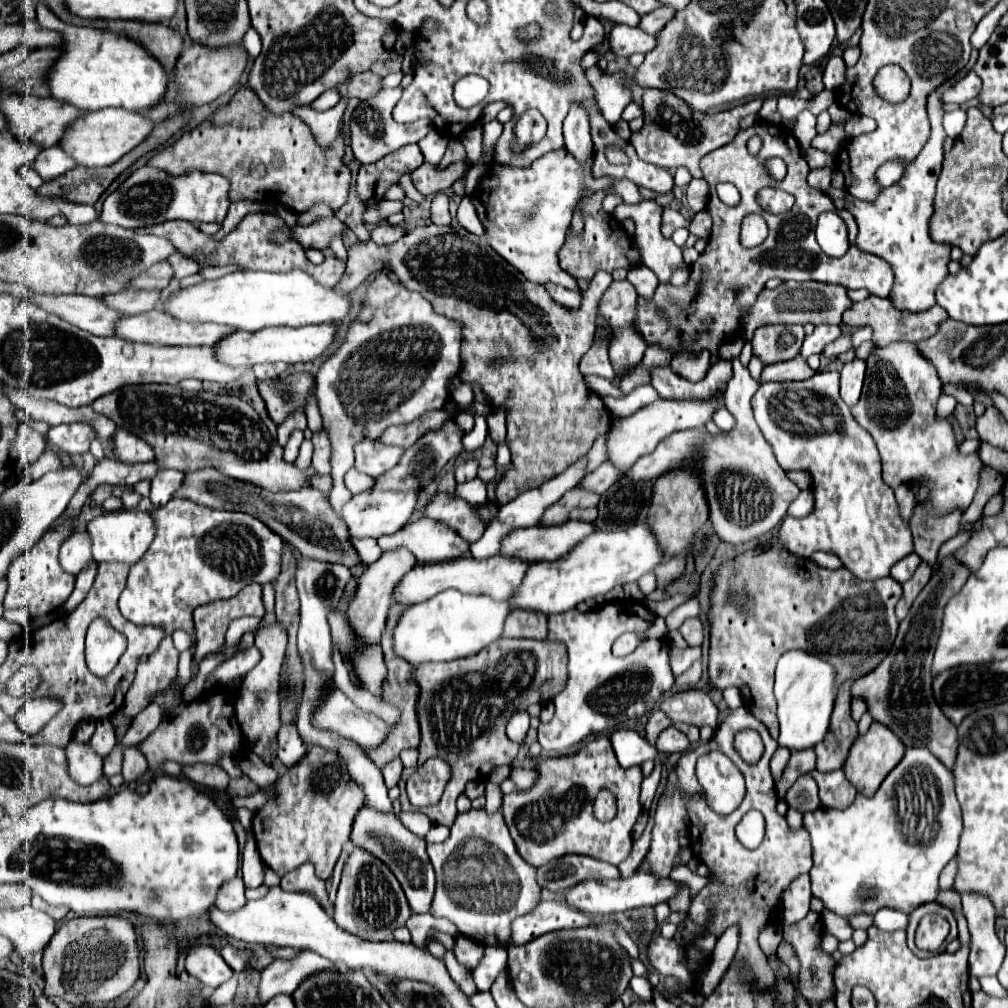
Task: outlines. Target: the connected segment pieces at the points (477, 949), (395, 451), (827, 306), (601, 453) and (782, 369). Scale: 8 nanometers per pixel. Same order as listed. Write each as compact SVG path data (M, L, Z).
M457 936L455 956L465 968L475 968L477 962L483 958L483 948L471 942L467 936Z
M365 438L355 446L355 468L369 476L379 476L391 470L403 454L403 448L385 446L377 440Z
M781 282L775 290L763 290L749 312L749 318L743 322L741 338L751 342L755 330L767 324L841 324L843 310L851 304L845 286L825 284L825 282Z
M599 436L599 438L595 440L591 452L587 454L587 472L593 472L601 462L605 462L605 458L607 458L605 442L607 442L607 436Z
M799 354L793 360L769 364L763 368L761 384L763 382L787 382L787 380L807 380L815 374L815 370L807 364L807 360Z

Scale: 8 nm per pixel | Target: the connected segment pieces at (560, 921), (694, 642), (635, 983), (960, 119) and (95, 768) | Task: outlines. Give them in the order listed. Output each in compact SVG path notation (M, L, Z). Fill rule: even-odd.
M547 900L535 906L531 914L525 914L513 920L511 942L527 944L533 938L547 934L547 932L555 932L563 928L583 928L583 926L593 926L593 920L587 914L567 906L565 902Z
M687 618L679 632L689 646L699 646L703 642L703 624L699 618Z
M634 976L629 983L629 987L641 999L645 1001L653 1000L652 986L647 980Z
M955 110L955 112L947 112L945 118L943 118L943 126L945 126L945 132L949 138L957 138L965 126L965 120L967 120L967 112L965 110Z
M71 740L67 744L67 762L71 778L81 786L89 786L103 776L103 758L97 756L87 744Z

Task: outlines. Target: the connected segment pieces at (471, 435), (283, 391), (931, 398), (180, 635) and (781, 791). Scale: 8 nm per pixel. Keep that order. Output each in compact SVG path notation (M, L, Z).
M475 416L473 430L463 436L465 452L475 452L477 448L481 448L485 438L487 438L487 420L485 420L485 416Z
M293 372L271 380L257 380L257 390L265 402L269 418L279 424L291 410L305 410L307 398L315 394L315 376Z
M895 342L867 358L867 376L859 402L851 408L853 418L871 434L877 444L883 462L883 480L887 486L897 488L899 484L927 484L931 490L929 502L933 502L935 514L943 516L955 508L965 510L979 486L979 472L983 462L979 456L959 456L953 428L947 420L935 418L935 404L941 394L941 380L931 362L927 362L911 342Z
M177 630L177 632L173 634L173 644L175 644L175 648L177 648L179 652L187 650L187 648L191 646L191 642L193 642L193 636L189 636L189 634L183 632L183 630Z
M801 750L801 752L793 752L791 760L783 772L783 778L775 784L777 796L779 799L785 798L785 792L793 786L793 782L800 776L813 772L815 770L815 752L809 750Z

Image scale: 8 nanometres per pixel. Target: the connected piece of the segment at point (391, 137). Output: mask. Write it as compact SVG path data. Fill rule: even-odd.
M387 88L387 90L381 90L379 94L375 94L375 98L367 98L367 102L359 102L359 106L355 108L355 112L351 116L351 124L349 124L349 136L351 136L353 156L359 164L377 162L383 156L399 150L405 144L419 142L433 128L433 124L429 120L413 122L413 124L395 122L393 116L391 116L391 110L393 110L393 106L397 104L399 98L401 98L399 88Z

